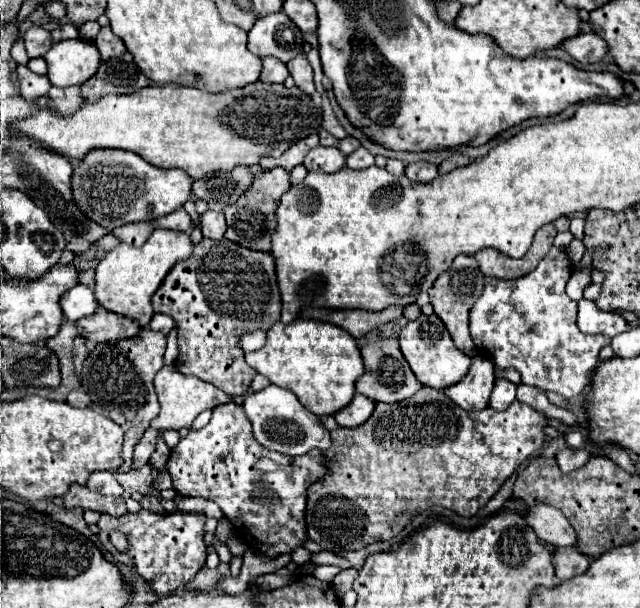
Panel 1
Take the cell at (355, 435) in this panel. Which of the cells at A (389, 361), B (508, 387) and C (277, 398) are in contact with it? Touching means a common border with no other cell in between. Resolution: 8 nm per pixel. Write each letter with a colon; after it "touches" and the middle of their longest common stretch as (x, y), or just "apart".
A: touches (402, 399)
B: touches (502, 409)
C: touches (330, 442)

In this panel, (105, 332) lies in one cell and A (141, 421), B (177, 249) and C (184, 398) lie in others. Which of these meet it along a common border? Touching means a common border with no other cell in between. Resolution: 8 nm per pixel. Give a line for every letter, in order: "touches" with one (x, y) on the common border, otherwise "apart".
A: touches (120, 339)
B: touches (121, 315)
C: apart

